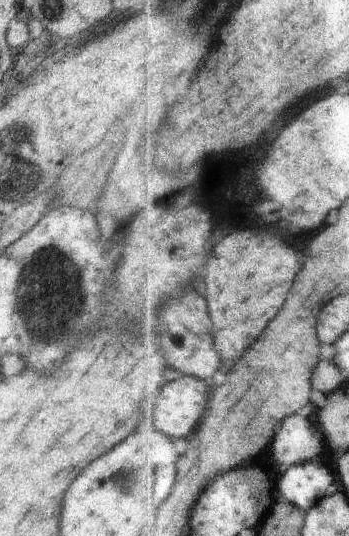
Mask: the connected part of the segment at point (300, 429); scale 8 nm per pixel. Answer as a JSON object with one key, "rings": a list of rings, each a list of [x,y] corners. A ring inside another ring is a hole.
{"rings":[[[293,415],[285,420],[285,428],[277,434],[273,448],[281,464],[311,462],[323,452],[323,434],[315,436],[315,426],[309,418]]]}

